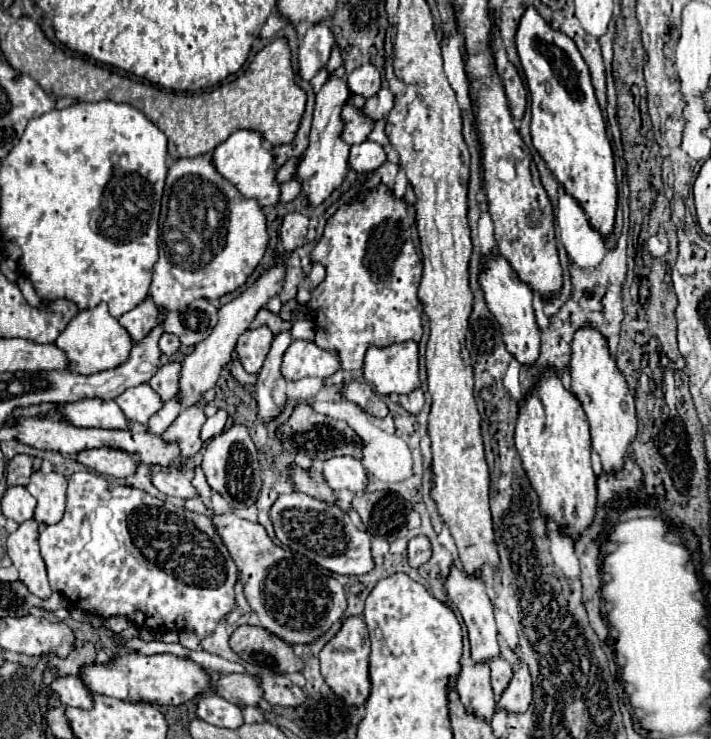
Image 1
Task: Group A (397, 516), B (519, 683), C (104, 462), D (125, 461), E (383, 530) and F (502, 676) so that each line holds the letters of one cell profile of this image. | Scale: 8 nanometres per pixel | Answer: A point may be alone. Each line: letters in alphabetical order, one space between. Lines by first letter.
A E
B
C D
F

